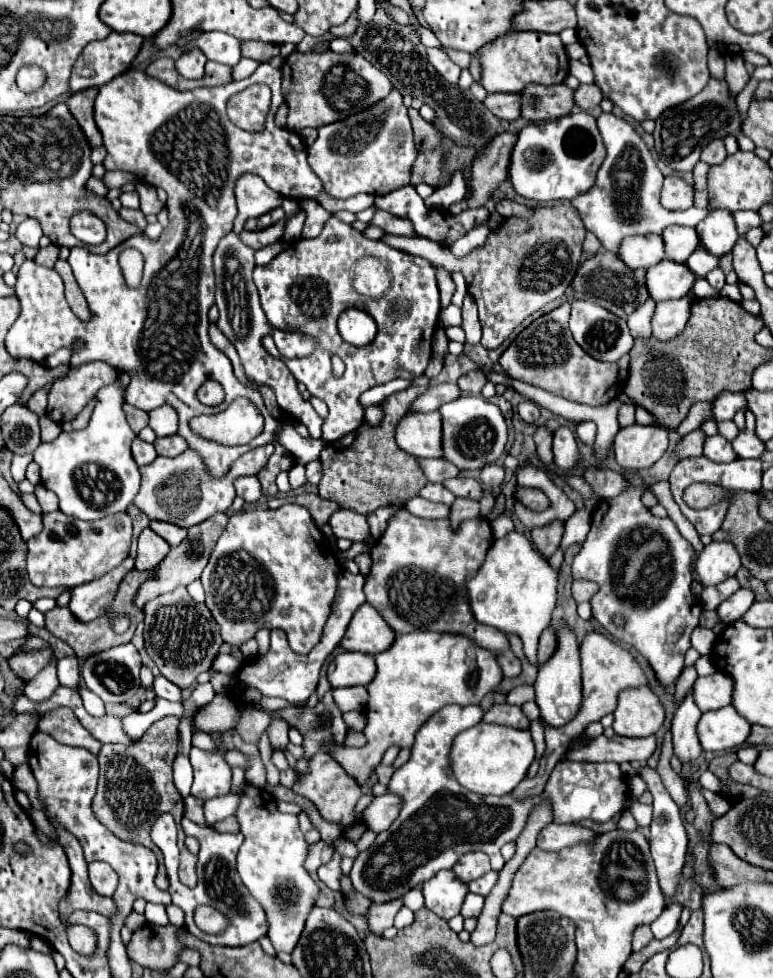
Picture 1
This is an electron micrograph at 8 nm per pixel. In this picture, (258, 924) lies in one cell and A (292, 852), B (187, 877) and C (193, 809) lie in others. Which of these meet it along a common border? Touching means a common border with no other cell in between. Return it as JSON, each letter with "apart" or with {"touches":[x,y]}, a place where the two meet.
{"A":{"touches":[247,887]},"B":{"touches":[196,876]},"C":{"touches":[194,821]}}

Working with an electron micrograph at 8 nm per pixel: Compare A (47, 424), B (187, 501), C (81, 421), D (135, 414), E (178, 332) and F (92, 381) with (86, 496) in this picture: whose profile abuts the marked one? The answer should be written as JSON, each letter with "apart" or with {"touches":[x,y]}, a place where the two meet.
{"A":{"touches":[53,439]},"B":{"touches":[139,485]},"C":{"touches":[88,422]},"D":{"touches":[127,420]},"E":{"touches":[124,395]},"F":{"touches":[105,385]}}

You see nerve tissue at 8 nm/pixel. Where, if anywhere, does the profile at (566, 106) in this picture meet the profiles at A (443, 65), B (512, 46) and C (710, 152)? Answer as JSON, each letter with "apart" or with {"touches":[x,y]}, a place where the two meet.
{"A":"apart","B":{"touches":[541,84]},"C":"apart"}

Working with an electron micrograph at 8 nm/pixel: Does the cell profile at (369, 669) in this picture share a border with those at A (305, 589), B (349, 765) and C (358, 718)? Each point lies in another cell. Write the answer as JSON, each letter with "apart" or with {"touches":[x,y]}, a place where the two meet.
{"A":"apart","B":{"touches":[376,670]},"C":"apart"}

